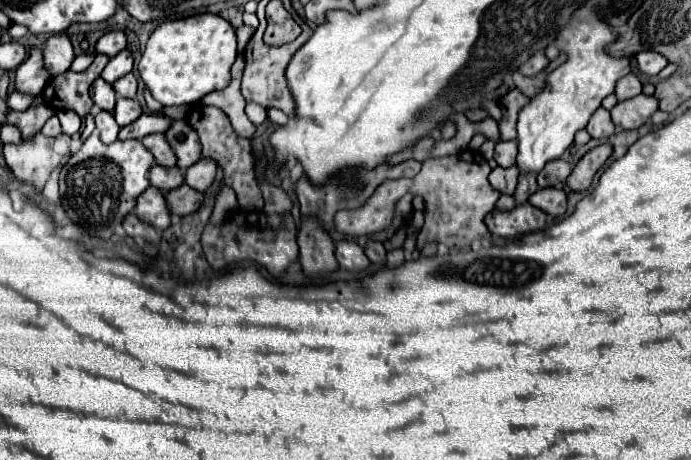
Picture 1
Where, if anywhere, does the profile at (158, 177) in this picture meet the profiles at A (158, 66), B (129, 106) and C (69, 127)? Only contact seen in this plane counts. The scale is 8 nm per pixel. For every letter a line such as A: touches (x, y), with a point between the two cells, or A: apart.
A: apart
B: apart
C: apart

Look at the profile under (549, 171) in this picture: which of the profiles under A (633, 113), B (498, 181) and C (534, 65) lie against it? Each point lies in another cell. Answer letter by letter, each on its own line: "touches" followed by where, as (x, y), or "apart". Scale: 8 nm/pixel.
A: apart
B: apart
C: apart

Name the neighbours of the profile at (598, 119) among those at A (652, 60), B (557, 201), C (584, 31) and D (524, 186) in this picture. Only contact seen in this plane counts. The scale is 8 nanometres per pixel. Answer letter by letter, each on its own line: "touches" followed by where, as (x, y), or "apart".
A: apart
B: apart
C: touches (591, 115)
D: apart

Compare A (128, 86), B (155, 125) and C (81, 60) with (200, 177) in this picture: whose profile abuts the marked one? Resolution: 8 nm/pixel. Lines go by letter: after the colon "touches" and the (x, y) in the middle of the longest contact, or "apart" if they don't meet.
A: apart
B: apart
C: apart

